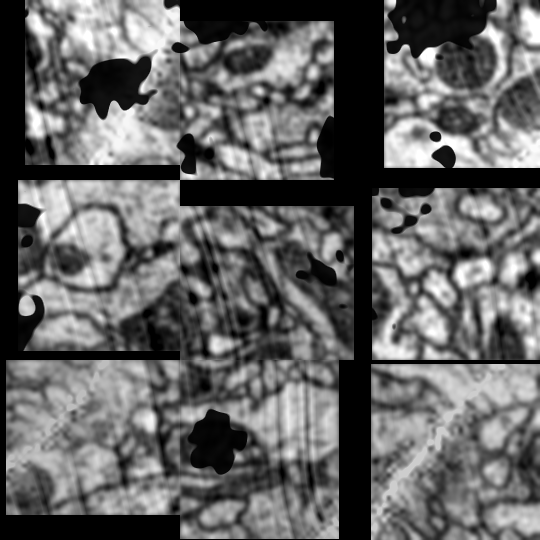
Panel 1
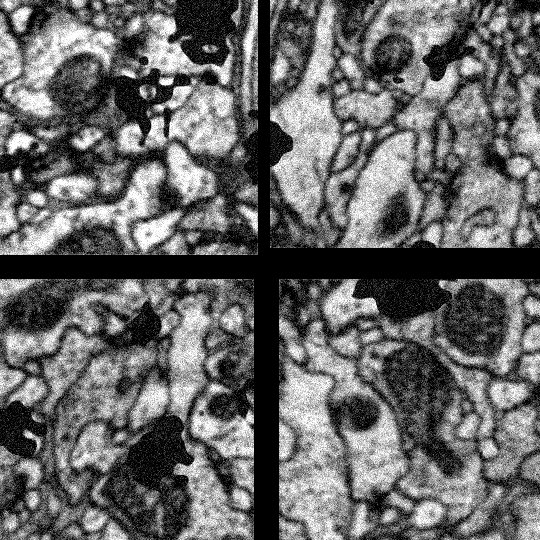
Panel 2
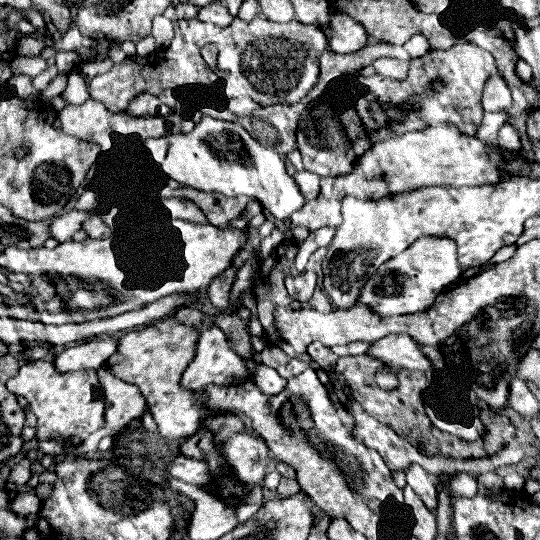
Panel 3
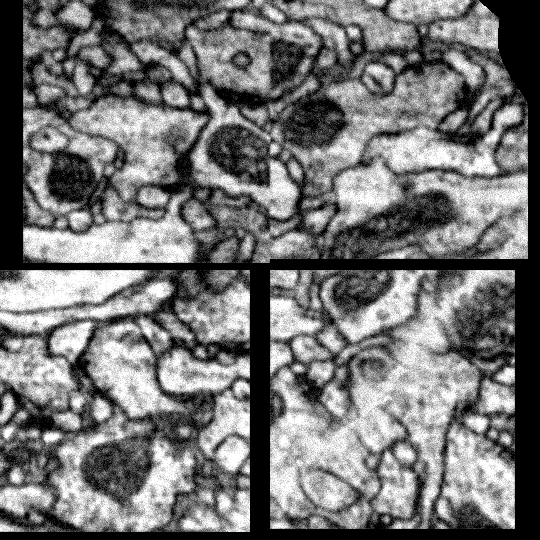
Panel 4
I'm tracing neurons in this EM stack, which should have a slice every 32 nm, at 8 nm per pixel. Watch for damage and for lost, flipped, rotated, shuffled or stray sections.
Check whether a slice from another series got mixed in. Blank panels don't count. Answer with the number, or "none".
none

